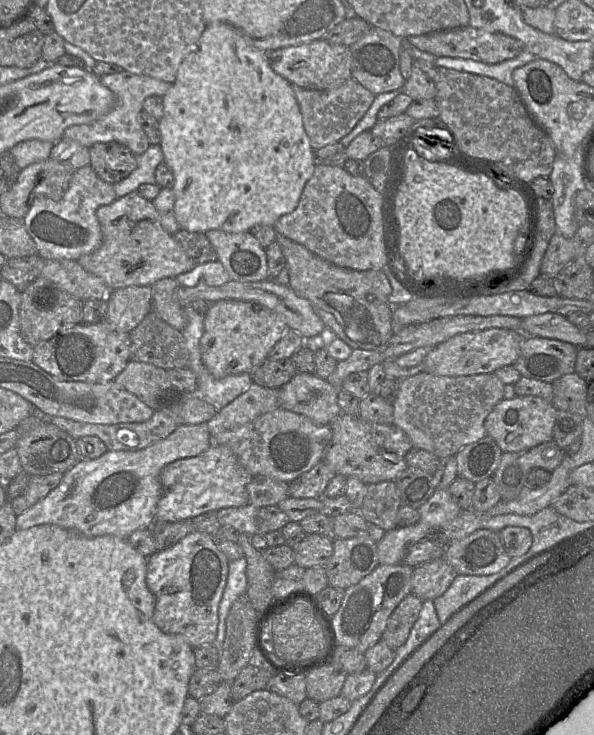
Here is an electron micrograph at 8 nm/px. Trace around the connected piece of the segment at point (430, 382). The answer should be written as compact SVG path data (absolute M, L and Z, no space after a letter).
M428 372L400 380L400 389L393 403L393 425L402 430L414 448L426 450L438 458L455 456L466 445L487 436L484 421L495 405L504 399L504 383L494 374L438 376Z

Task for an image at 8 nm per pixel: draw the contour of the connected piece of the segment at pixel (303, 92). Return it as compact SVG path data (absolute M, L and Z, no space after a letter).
M349 79L334 88L325 90L302 88L292 84L300 107L305 131L313 150L340 141L349 134L370 108L375 95L356 80Z

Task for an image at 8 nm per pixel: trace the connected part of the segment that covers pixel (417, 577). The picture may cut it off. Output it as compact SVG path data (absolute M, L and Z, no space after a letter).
M444 558L422 563L413 567L411 593L421 600L434 600L446 591L456 575Z

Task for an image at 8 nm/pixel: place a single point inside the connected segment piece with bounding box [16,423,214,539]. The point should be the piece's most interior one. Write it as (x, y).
(117, 493)

